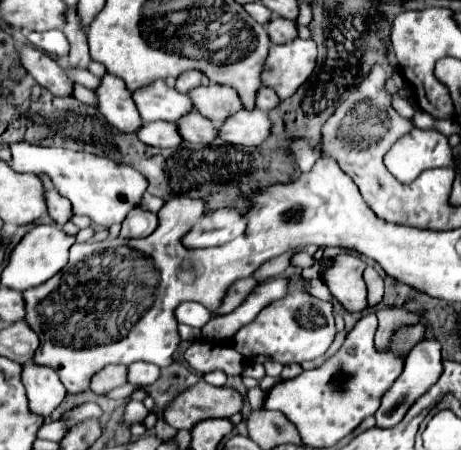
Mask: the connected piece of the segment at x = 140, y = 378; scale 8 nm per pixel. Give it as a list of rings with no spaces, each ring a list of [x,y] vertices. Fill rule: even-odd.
[[[137,361],[127,365],[127,381],[137,385],[137,387],[147,387],[151,383],[155,383],[159,377],[159,367],[145,363],[145,361]]]

